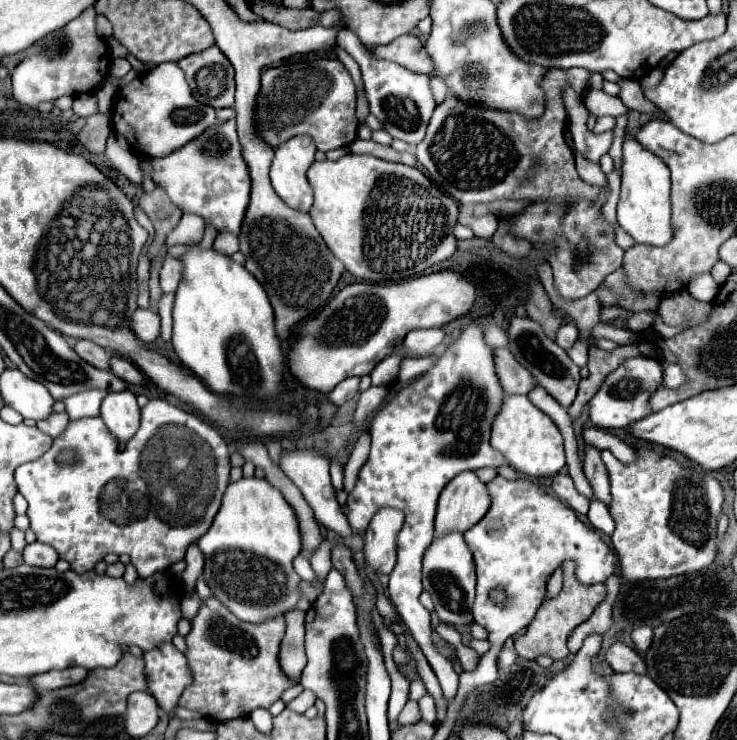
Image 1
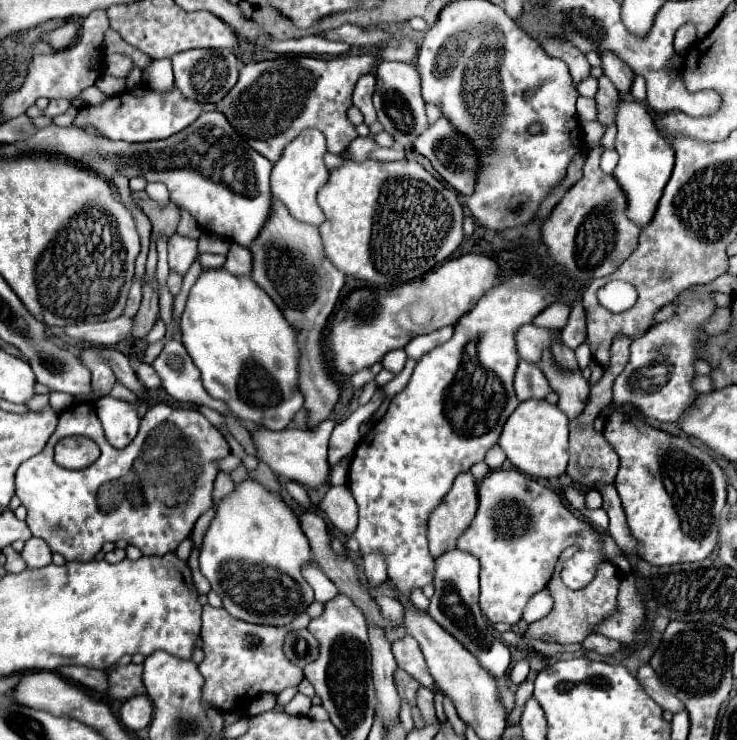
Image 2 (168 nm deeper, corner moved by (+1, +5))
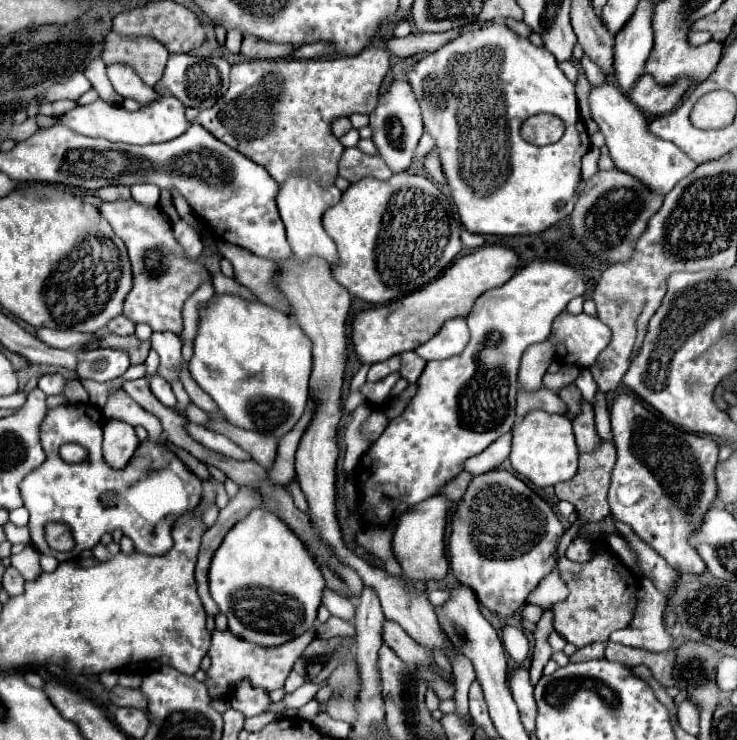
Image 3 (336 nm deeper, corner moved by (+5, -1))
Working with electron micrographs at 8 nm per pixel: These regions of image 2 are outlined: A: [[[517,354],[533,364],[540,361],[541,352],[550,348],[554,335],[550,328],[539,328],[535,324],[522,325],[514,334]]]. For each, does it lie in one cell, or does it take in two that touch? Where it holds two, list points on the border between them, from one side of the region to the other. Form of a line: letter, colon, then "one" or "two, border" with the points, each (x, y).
A: one

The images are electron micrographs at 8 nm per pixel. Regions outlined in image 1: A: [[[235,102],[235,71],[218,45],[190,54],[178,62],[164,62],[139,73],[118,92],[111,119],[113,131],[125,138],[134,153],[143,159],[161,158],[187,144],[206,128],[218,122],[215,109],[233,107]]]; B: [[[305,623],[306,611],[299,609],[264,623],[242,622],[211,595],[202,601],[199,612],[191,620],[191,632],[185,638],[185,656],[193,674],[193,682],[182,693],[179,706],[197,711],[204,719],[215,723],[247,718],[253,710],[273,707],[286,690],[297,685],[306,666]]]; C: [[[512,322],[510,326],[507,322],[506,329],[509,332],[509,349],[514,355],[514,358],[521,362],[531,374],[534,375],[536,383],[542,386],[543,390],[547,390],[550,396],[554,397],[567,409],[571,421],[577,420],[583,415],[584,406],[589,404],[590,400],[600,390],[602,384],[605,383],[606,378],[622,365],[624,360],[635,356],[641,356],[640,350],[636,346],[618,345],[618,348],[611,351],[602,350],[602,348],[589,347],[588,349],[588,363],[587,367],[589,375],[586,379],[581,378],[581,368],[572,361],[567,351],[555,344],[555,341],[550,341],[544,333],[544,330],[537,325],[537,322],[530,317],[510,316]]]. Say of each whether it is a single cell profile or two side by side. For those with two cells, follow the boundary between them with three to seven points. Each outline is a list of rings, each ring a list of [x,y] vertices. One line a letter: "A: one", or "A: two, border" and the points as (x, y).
A: two, border (176, 62), (182, 70), (191, 95), (197, 101), (215, 108)
B: two, border (285, 617), (285, 631), (278, 646), (278, 662), (279, 666), (290, 677), (297, 680)
C: two, border (583, 379), (578, 384), (576, 395), (569, 409)

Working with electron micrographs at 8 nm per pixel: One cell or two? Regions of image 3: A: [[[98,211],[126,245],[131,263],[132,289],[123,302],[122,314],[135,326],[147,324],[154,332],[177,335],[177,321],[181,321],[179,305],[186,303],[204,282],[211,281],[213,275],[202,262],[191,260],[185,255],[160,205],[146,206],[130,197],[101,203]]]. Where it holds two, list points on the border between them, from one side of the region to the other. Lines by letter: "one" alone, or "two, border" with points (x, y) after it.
A: one

